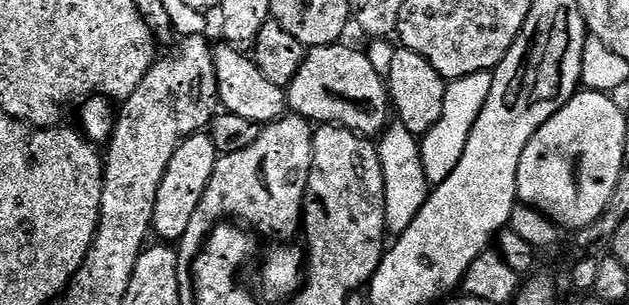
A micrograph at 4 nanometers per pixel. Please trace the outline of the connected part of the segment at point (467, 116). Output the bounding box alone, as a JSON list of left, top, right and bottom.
[419,72,492,184]

